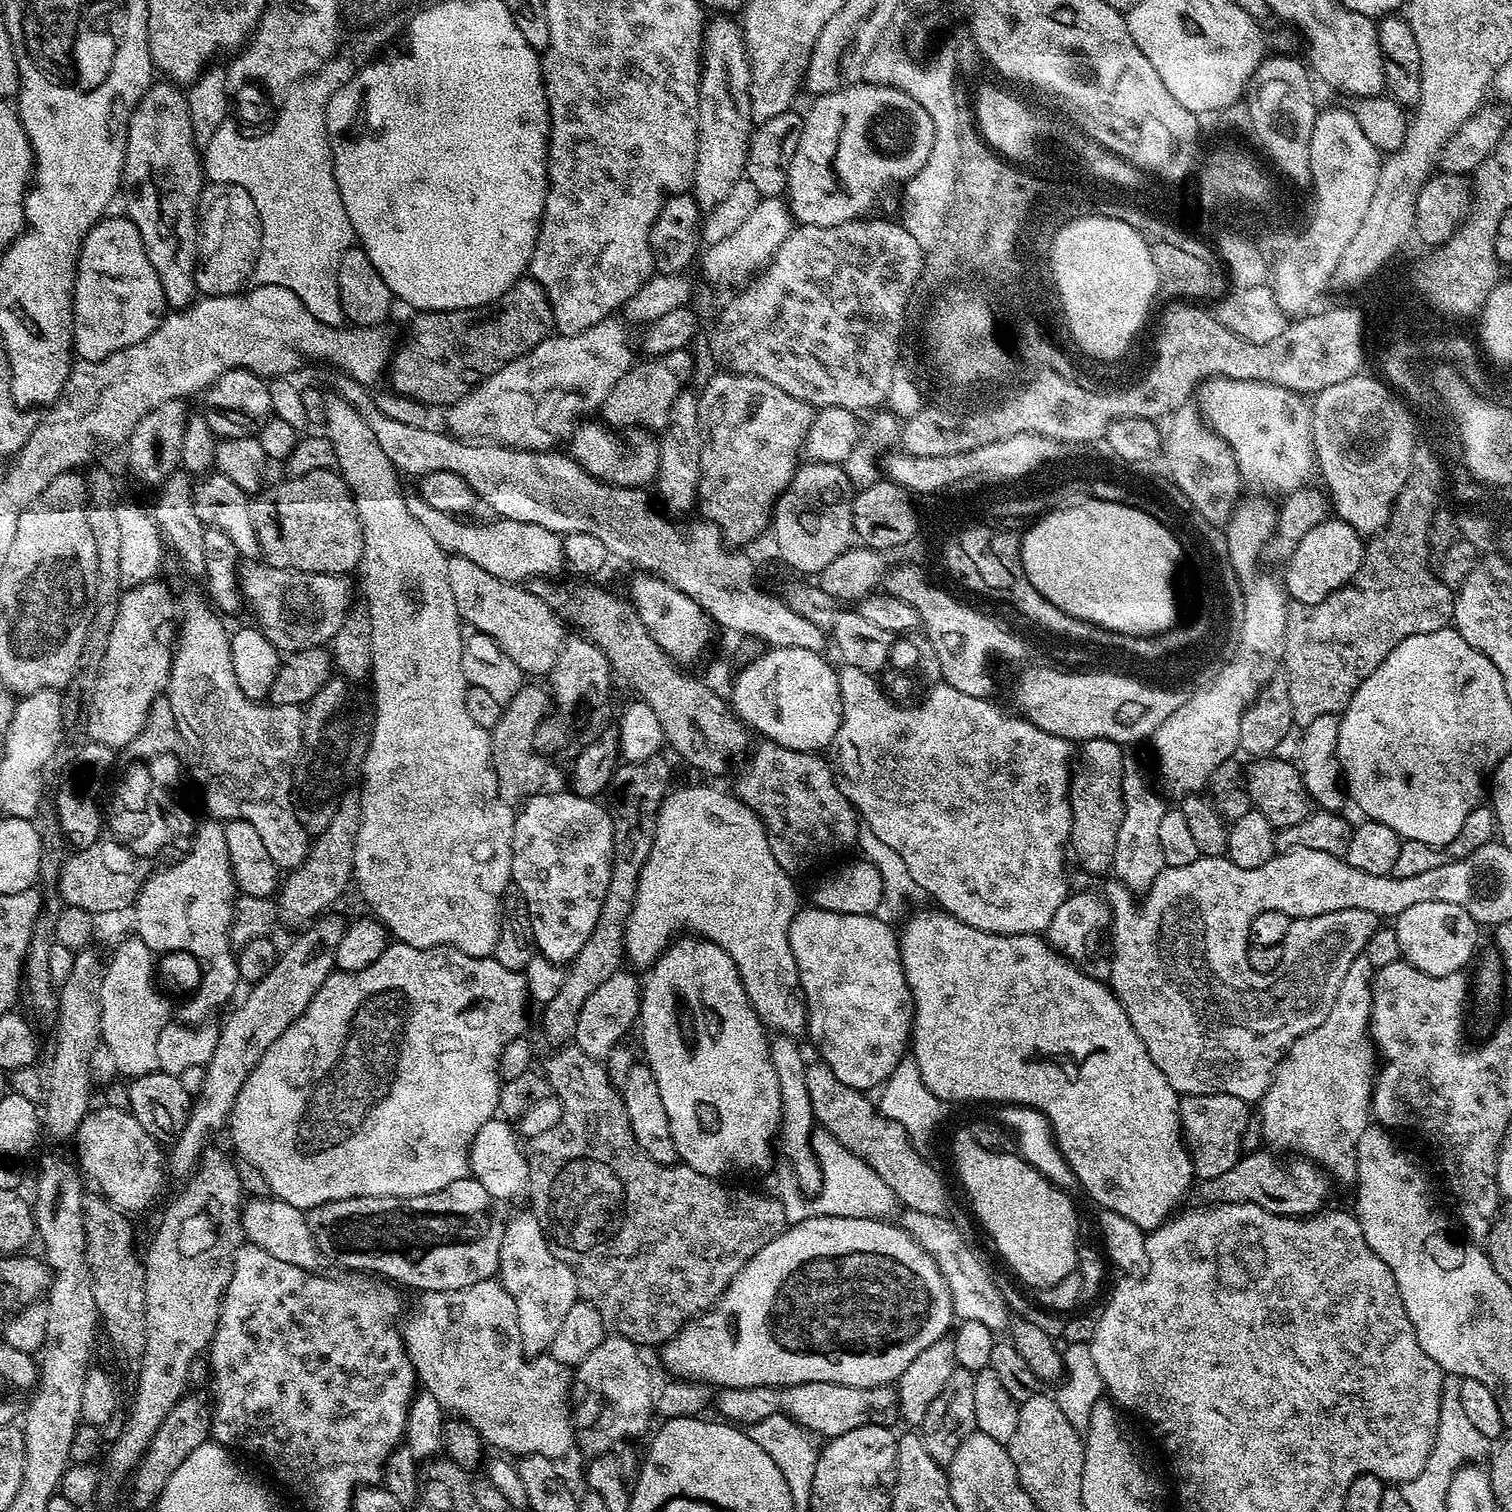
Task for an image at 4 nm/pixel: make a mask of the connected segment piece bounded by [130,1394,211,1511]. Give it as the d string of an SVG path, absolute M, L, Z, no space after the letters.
M191 1394L181 1397L170 1413L162 1420L162 1424L155 1431L146 1454L137 1464L132 1474L132 1490L130 1504L136 1510L148 1511L155 1505L162 1490L165 1489L169 1476L186 1460L192 1450L205 1443L211 1433L211 1415L209 1407L204 1405Z

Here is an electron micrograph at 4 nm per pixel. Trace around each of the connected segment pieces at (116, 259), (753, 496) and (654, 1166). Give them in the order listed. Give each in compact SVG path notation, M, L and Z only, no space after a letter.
M127 215L111 216L89 230L76 262L72 346L82 360L105 360L126 346L134 346L134 342L142 342L166 315L162 282L150 266L138 226Z
M720 370L717 376L710 377L698 395L702 433L698 512L719 530L725 544L748 546L744 544L758 539L764 528L766 532L774 516L776 501L794 478L804 439L812 425L814 409L811 404L794 398L794 394L786 394L786 390L778 390L778 386L762 378L740 376L727 370Z
M560 1046L553 1052L556 1053L545 1062L542 1072L547 1079L549 1089L560 1102L562 1118L558 1118L554 1130L546 1130L546 1134L538 1134L527 1141L528 1183L526 1195L528 1194L528 1200L532 1203L529 1204L530 1210L536 1215L542 1226L544 1237L554 1258L558 1258L562 1262L566 1262L566 1266L570 1266L576 1279L579 1299L594 1306L594 1310L598 1310L598 1314L602 1314L605 1329L617 1336L630 1338L630 1342L641 1346L647 1346L647 1344L663 1346L688 1321L695 1320L707 1312L727 1290L728 1283L740 1273L742 1266L746 1266L746 1262L750 1262L750 1258L754 1258L754 1254L758 1254L758 1250L762 1250L762 1246L769 1244L779 1232L784 1231L788 1220L786 1214L783 1213L782 1202L772 1194L763 1196L762 1193L751 1192L748 1188L727 1188L724 1182L719 1179L706 1174L698 1174L698 1170L686 1166L683 1162L675 1164L654 1162L654 1158L650 1158L650 1154L646 1154L646 1150L642 1150L642 1146L638 1146L638 1138L634 1138L634 1130L630 1130L630 1118L626 1118L624 1097L612 1084L603 1063L590 1058L590 1054L586 1054L581 1048L575 1046Z

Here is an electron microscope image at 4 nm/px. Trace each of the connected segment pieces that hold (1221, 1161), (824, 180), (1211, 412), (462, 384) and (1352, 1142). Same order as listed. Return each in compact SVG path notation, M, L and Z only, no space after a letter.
M1194 1094L1181 1099L1180 1131L1192 1159L1192 1171L1200 1180L1218 1178L1218 1174L1230 1170L1240 1160L1240 1143L1248 1128L1248 1108L1246 1101L1230 1094Z
M853 82L847 88L839 88L833 92L828 92L824 96L817 96L811 102L812 109L804 116L804 129L800 135L798 146L794 150L794 158L788 167L788 187L786 189L786 203L788 211L792 213L793 221L800 224L813 224L814 226L838 226L847 220L858 220L865 215L864 212L876 200L876 195L883 190L887 184L892 184L895 180L907 182L911 176L916 174L930 158L930 150L934 146L934 122L930 114L910 94L903 92L901 88L893 86L891 83L885 84L862 84L863 82Z
M1221 378L1205 379L1199 385L1198 407L1212 432L1220 435L1232 447L1234 458L1240 467L1241 477L1252 484L1261 484L1272 492L1289 494L1296 488L1305 487L1314 476L1316 452L1312 449L1312 417L1305 397L1284 389L1258 381L1238 381Z
M531 278L517 280L506 294L481 308L420 312L409 326L408 341L392 354L391 391L427 406L457 404L472 388L510 362L522 358L553 331L552 307L542 286Z
M1364 955L1354 958L1350 970L1346 970L1346 978L1342 978L1338 998L1330 1014L1326 1014L1326 1022L1296 1037L1277 1064L1270 1086L1258 1102L1260 1132L1269 1149L1280 1154L1292 1152L1288 1154L1295 1154L1315 1164L1327 1172L1333 1181L1341 1180L1348 1185L1356 1178L1358 1138L1362 1138L1362 1130L1370 1124L1372 1086L1378 1071L1378 1053L1368 1031L1368 1019L1372 1013L1373 975L1370 958Z

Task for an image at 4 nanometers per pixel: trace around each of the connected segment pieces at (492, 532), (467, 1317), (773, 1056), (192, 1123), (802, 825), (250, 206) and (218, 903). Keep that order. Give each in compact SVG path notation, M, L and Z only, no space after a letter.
M418 494L408 496L406 510L410 510L413 518L426 530L430 530L430 538L434 538L449 557L470 558L474 566L482 566L482 570L486 570L486 574L494 574L494 578L520 584L533 578L556 578L560 571L565 571L561 533L546 530L546 526L499 518L493 519L493 524L463 524L459 515L434 510L434 506L428 505Z
M493 1278L483 1280L482 1282L474 1282L474 1286L466 1286L462 1290L446 1290L445 1292L421 1292L415 1297L416 1305L412 1308L412 1317L408 1321L403 1321L402 1335L404 1337L404 1345L408 1351L410 1362L416 1371L416 1379L422 1385L423 1391L434 1394L434 1398L438 1398L438 1402L443 1406L445 1413L452 1416L460 1416L466 1422L470 1422L470 1426L474 1426L478 1430L478 1434L484 1439L485 1445L492 1444L501 1453L510 1454L519 1458L529 1456L530 1454L538 1454L539 1452L546 1458L559 1461L560 1456L564 1456L568 1451L574 1448L574 1427L572 1428L572 1412L568 1409L568 1391L571 1390L572 1384L574 1388L574 1376L570 1371L569 1365L558 1362L550 1354L541 1354L538 1356L525 1356L524 1347L522 1346L522 1338L518 1330L518 1306L514 1306L514 1298L510 1298L510 1294L505 1290L499 1279Z
M773 1035L768 1042L770 1062L774 1062L774 1074L778 1074L779 1098L782 1100L780 1128L777 1132L777 1151L790 1164L790 1174L803 1195L815 1196L822 1182L819 1163L812 1148L812 1132L816 1126L813 1107L810 1106L810 1094L806 1090L804 1070L806 1059L800 1053L800 1042L791 1036Z
M324 914L311 921L301 931L305 932L288 949L284 948L279 953L273 969L247 989L248 997L225 1018L224 1024L219 1025L217 1045L205 1067L202 1088L194 1096L192 1113L188 1115L186 1126L179 1136L170 1144L170 1168L181 1178L187 1177L200 1163L205 1148L209 1147L211 1140L208 1139L212 1132L227 1125L238 1098L238 1090L242 1090L242 1082L246 1082L250 1070L254 1070L262 1054L266 1054L266 1050L304 1013L314 994L318 994L322 982L332 975L334 953L338 942L342 942L346 927L346 920L332 915Z
M772 740L759 743L751 749L748 764L739 765L734 795L763 822L778 866L797 874L843 848L852 848L857 843L858 813L838 790L831 763L823 755L790 750Z
M209 183L200 193L200 208L196 287L204 296L235 296L249 283L262 246L258 206L242 186Z
M208 818L208 821L204 825L197 827L195 829L194 835L191 837L190 845L192 844L192 849L181 858L177 864L172 864L169 868L160 868L156 873L153 874L149 880L145 879L140 886L140 893L136 895L136 903L134 905L134 913L136 912L136 928L134 928L135 935L140 937L141 942L147 946L153 954L165 954L174 951L186 951L197 957L200 963L203 965L203 976L199 986L196 990L191 993L188 1005L184 1008L184 1016L188 1020L196 1020L195 1022L204 1022L209 1019L211 1012L215 1008L220 1008L232 995L236 992L236 984L241 983L239 968L236 965L237 957L231 952L228 953L228 948L230 949L230 941L228 939L228 931L232 928L232 921L234 919L234 905L238 899L238 889L236 886L236 879L232 877L232 867L230 866L230 853L226 850L226 834L224 833L224 824L221 823L219 819Z

